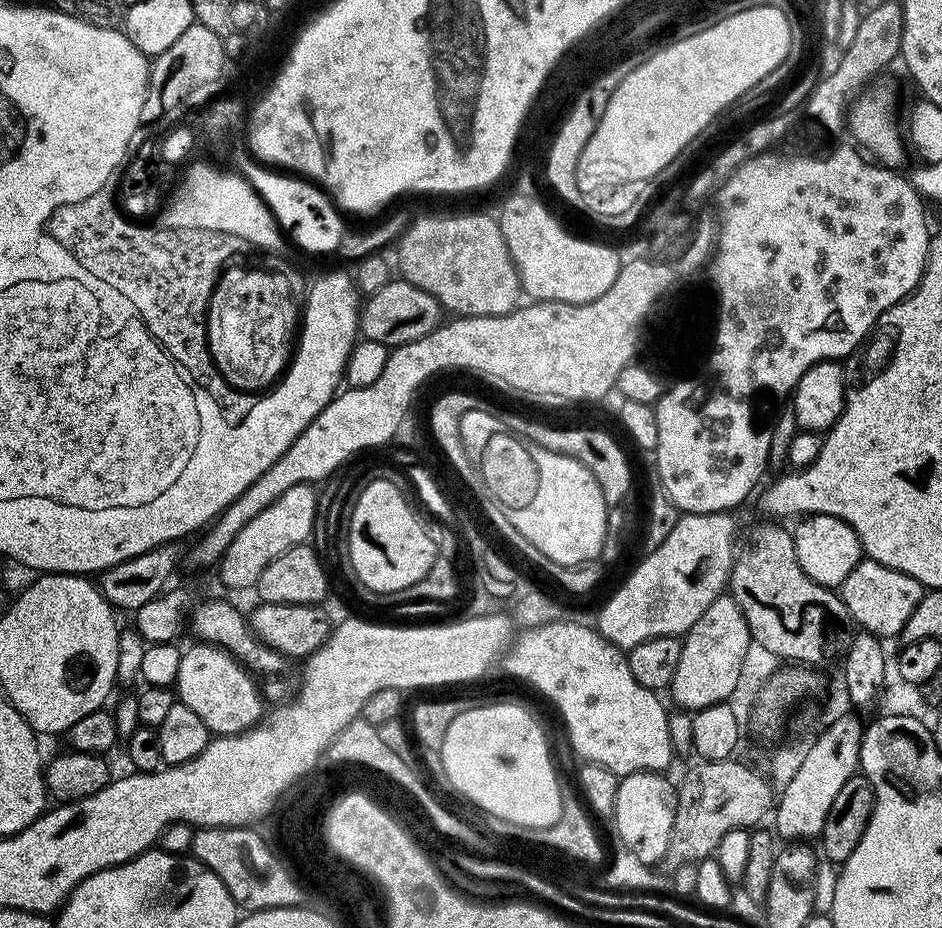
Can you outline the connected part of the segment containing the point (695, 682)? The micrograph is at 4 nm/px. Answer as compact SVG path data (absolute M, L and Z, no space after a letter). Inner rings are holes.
M731 594L719 596L710 602L710 606L706 606L706 614L702 614L702 618L698 618L698 622L694 622L692 629L682 637L678 666L670 685L676 706L695 710L727 702L734 686L738 684L742 662L745 661L746 650L752 640L746 618Z

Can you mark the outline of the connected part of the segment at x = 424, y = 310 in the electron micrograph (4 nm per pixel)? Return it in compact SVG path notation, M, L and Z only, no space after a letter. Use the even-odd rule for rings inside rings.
M393 278L386 286L382 286L382 290L371 293L363 301L358 332L365 340L382 342L387 344L389 349L393 349L430 334L440 327L441 323L442 309L433 296L406 279Z

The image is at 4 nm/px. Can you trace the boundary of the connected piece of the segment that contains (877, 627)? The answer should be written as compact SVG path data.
M864 558L858 566L854 566L854 570L850 570L850 574L838 589L838 595L848 613L852 615L853 621L863 631L873 632L881 638L896 638L906 626L910 614L914 614L925 591L924 585L910 578L910 574L902 574L898 570Z

